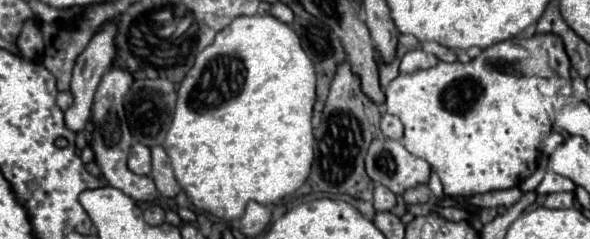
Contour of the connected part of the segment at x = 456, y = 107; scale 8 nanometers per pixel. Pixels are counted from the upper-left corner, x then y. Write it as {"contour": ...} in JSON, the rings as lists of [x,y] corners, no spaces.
{"contour":[[[542,34],[534,38],[504,40],[482,50],[482,54],[468,64],[438,62],[428,70],[396,76],[384,90],[384,106],[388,114],[398,116],[404,124],[404,148],[414,156],[424,158],[438,172],[448,198],[470,198],[474,194],[506,190],[534,174],[538,158],[536,146],[552,132],[554,106],[558,102],[556,98],[546,98],[538,92],[538,82],[544,78],[542,66],[552,68],[564,82],[570,82],[570,62],[558,36]]]}

